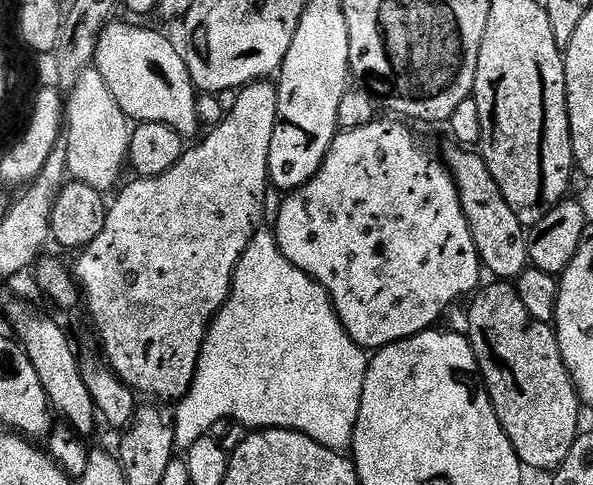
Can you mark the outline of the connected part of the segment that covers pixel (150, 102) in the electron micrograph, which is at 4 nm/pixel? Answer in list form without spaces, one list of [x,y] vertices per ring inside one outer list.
[[[110,22],[97,40],[93,64],[99,74],[103,74],[103,82],[107,82],[111,94],[115,94],[115,102],[119,102],[130,121],[166,124],[183,138],[198,135],[198,93],[189,76],[189,65],[182,49],[176,48],[163,33],[136,28],[133,24]]]

